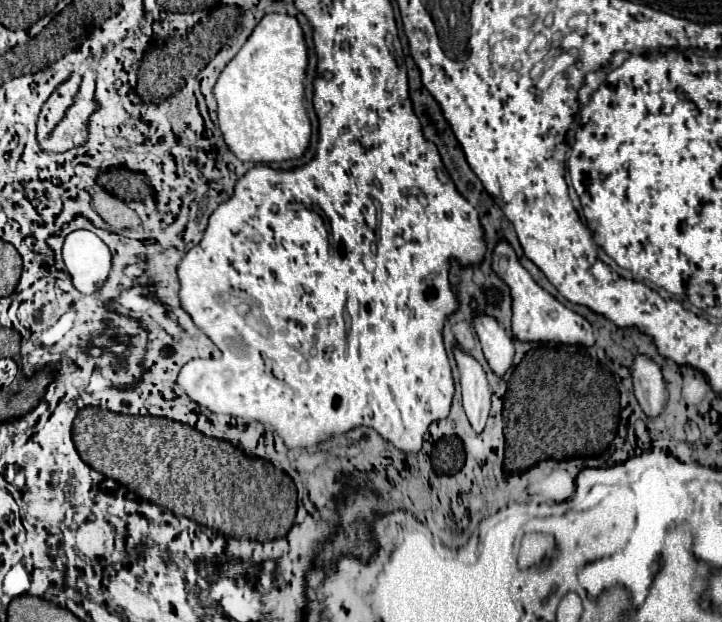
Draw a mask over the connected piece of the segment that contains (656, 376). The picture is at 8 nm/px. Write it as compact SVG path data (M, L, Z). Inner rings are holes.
M636 356L632 366L632 380L634 380L634 394L640 402L642 412L648 418L658 418L668 402L668 392L662 380L660 368L646 356Z

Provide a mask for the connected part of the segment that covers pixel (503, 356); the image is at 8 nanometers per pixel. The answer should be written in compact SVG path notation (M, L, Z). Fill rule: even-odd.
M490 316L474 318L474 326L484 350L484 356L496 376L504 376L512 368L514 360L514 340L506 330Z

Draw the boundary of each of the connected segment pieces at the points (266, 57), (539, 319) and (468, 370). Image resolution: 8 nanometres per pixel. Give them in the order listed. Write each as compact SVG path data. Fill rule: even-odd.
M266 14L248 36L246 44L226 64L214 84L214 96L218 102L218 128L236 158L250 162L282 162L304 154L310 142L310 120L302 104L306 64L308 52L302 28L298 20L288 14Z
M500 242L494 250L492 268L498 272L512 290L512 336L520 342L556 342L556 344L594 344L594 329L586 318L560 304L552 294L542 290L532 276L520 266L512 246Z
M456 350L456 364L460 368L460 386L462 386L462 404L464 412L476 432L482 432L486 426L486 420L490 416L490 398L492 388L486 380L486 374L478 360L474 360L470 354Z

